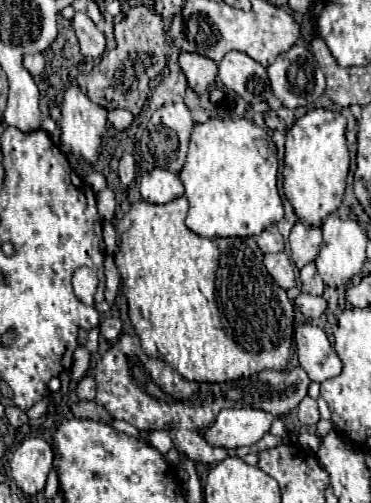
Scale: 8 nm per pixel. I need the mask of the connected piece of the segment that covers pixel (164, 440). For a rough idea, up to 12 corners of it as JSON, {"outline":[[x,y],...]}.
{"outline":[[151,431],[149,443],[167,453],[173,447],[171,433]]}

